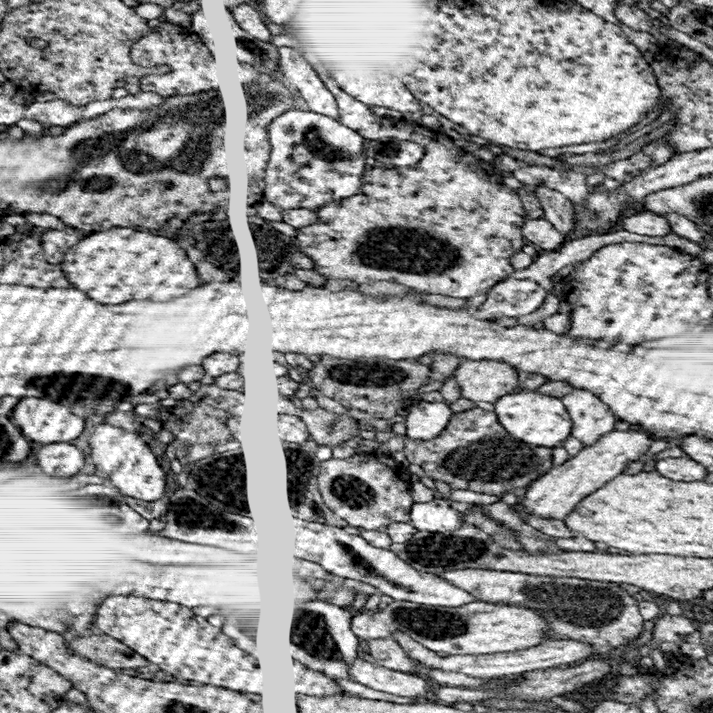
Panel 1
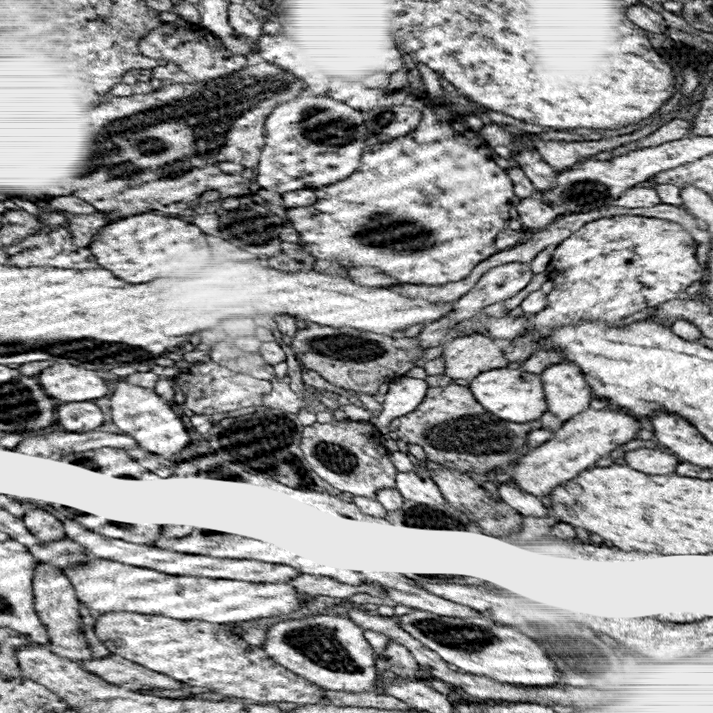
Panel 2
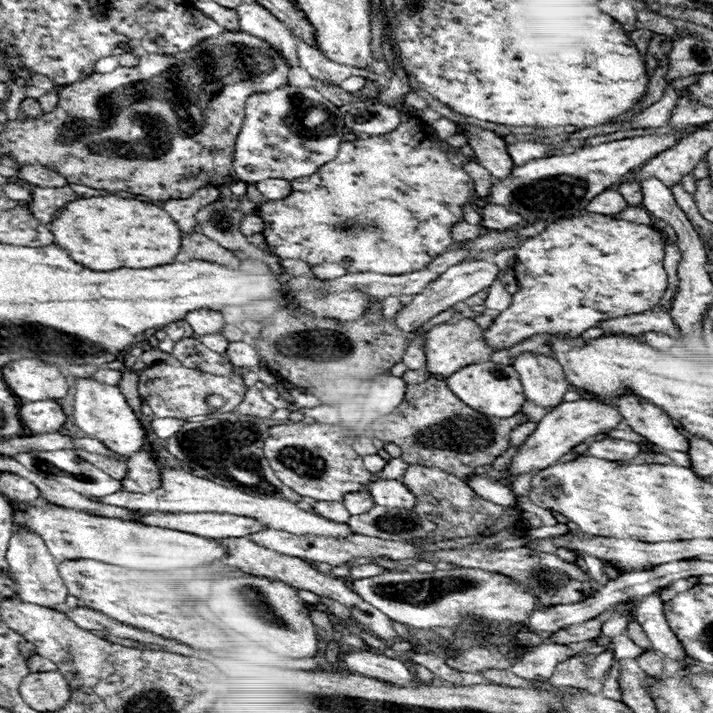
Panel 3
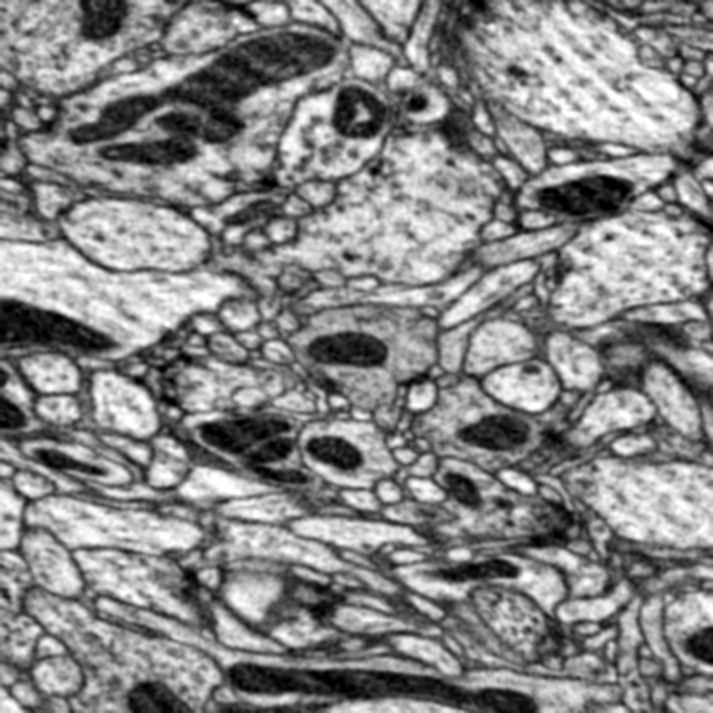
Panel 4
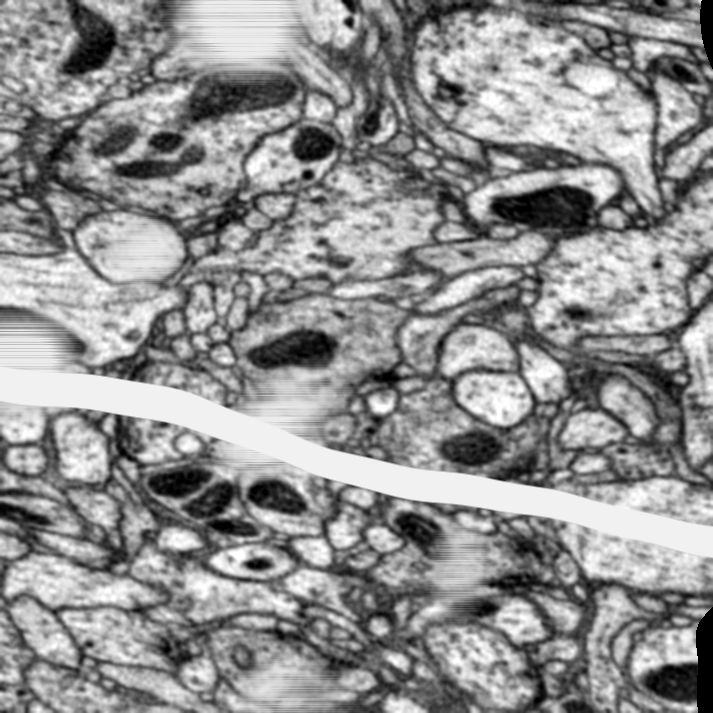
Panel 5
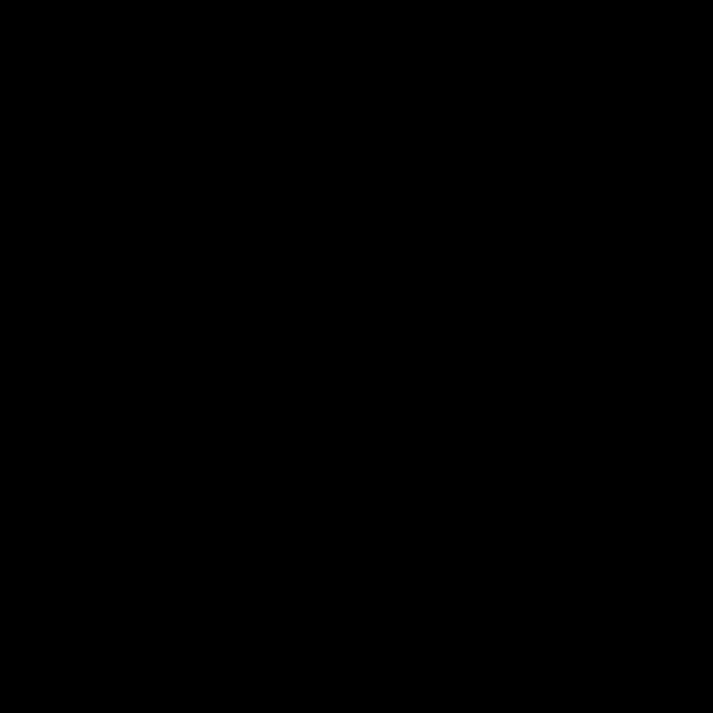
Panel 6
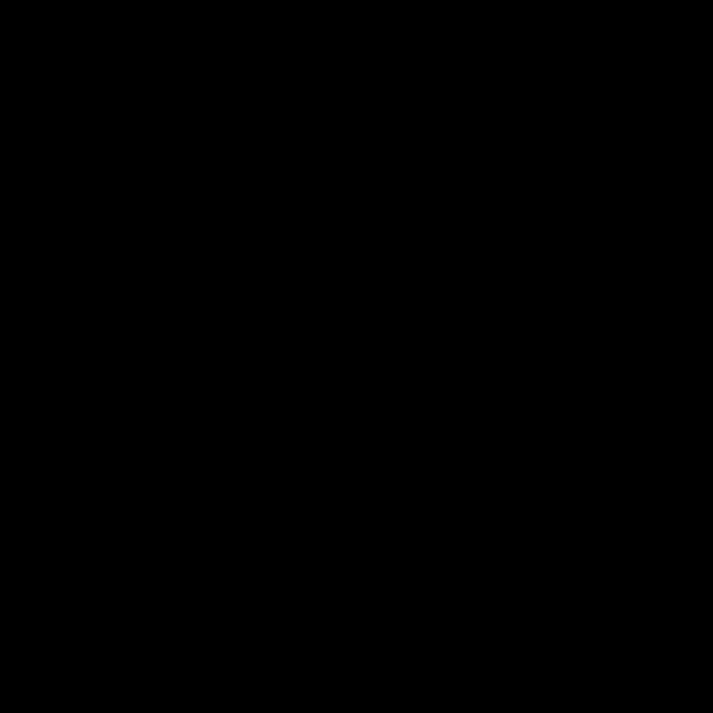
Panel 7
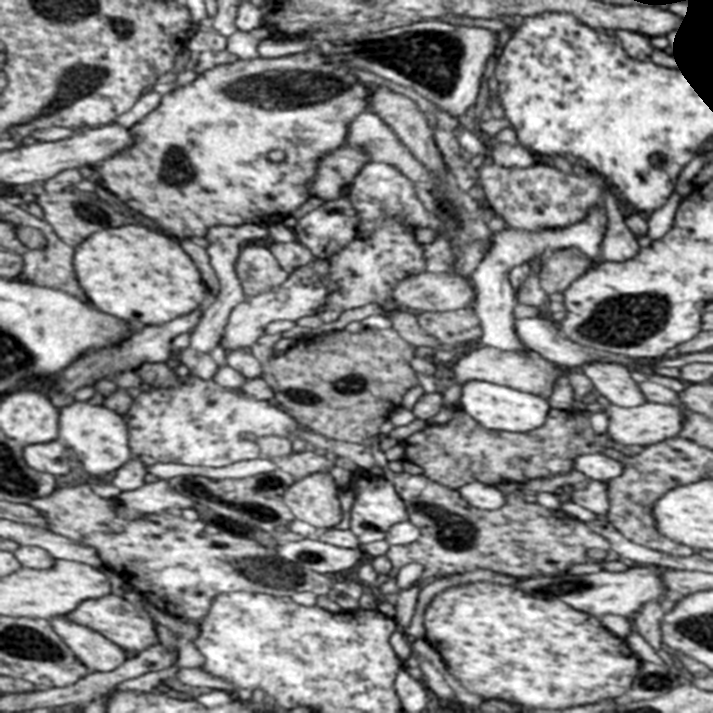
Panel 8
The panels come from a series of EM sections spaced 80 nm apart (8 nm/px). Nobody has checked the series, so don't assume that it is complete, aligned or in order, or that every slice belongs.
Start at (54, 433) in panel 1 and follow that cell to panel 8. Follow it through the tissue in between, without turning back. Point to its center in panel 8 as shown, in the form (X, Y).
(26, 417)

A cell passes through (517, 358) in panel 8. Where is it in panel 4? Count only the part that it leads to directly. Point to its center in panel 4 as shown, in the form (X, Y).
(494, 343)

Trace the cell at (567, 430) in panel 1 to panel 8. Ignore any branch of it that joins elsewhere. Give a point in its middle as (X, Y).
(506, 410)

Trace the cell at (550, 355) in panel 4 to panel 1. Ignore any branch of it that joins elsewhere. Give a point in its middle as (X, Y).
(592, 418)

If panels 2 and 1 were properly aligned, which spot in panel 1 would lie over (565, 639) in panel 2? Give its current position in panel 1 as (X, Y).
(574, 594)

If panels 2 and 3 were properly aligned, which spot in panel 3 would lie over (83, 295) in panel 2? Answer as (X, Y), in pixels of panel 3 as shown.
(43, 278)

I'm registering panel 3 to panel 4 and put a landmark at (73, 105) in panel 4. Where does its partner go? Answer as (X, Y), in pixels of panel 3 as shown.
(73, 98)

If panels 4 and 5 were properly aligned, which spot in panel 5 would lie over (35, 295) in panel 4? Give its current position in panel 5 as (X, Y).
(45, 309)

